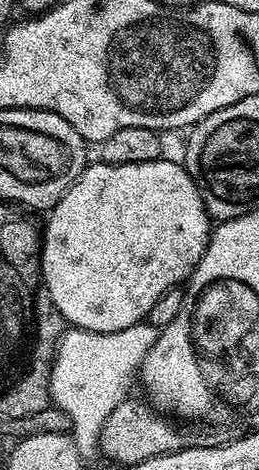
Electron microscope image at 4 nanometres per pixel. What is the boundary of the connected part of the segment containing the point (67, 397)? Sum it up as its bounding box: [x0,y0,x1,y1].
[50,323,159,450]

